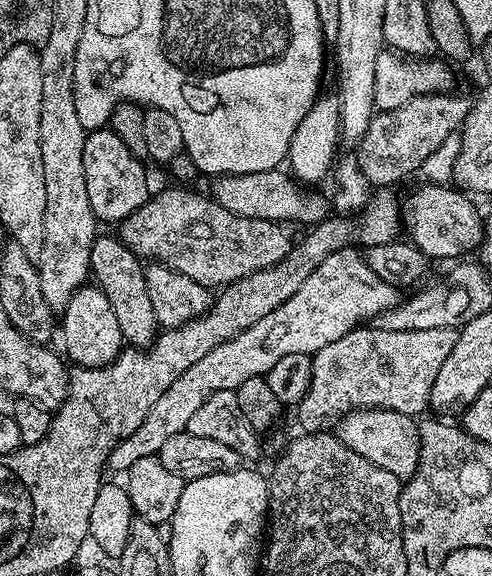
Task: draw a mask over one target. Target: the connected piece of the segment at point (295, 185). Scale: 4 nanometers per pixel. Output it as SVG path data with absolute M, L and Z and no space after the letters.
M278 168L266 172L221 175L213 182L213 198L222 204L222 208L234 212L235 215L281 224L298 222L304 225L304 228L311 228L330 215L330 198L327 193L319 194L316 191L319 189L316 188L303 188L289 173L284 174Z

